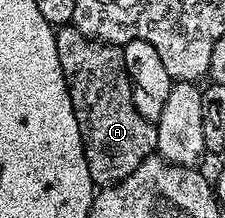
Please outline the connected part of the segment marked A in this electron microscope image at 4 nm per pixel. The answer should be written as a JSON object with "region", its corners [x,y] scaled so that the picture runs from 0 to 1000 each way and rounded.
{"region":[[[329,124],[267,128],[244,156],[244,193],[253,271],[342,528],[396,803],[427,853],[502,853],[591,803],[636,734],[693,697],[689,560],[640,546],[591,491],[533,211],[427,188]]]}

